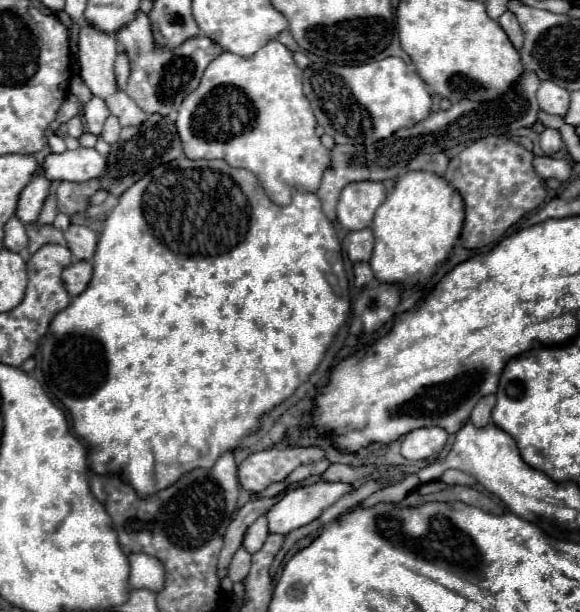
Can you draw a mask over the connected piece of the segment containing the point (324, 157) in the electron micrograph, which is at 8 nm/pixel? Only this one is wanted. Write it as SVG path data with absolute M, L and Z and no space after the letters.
M277 39L269 41L269 43L267 43L265 47L261 47L253 57L239 57L239 55L227 53L227 51L221 53L219 57L215 57L215 59L207 65L207 69L205 69L205 73L203 73L203 79L201 79L201 85L199 85L193 93L189 93L189 97L185 97L185 101L181 103L179 117L177 117L177 121L175 121L177 133L179 133L181 141L183 141L183 151L185 151L185 155L187 155L189 159L223 159L223 161L227 161L227 163L233 165L233 167L249 169L251 173L257 175L257 179L261 181L265 193L267 193L269 199L271 199L273 203L277 203L277 205L287 205L287 203L289 203L289 199L291 199L291 189L293 189L293 187L299 189L299 191L315 191L315 189L319 187L319 183L321 183L321 177L323 177L325 167L329 165L329 149L323 147L323 143L321 143L319 137L315 135L315 125L317 125L317 121L315 121L315 115L313 115L313 111L311 111L311 105L309 105L307 97L303 95L301 77L303 77L303 71L295 65L291 51L289 51L283 43L279 43Z

